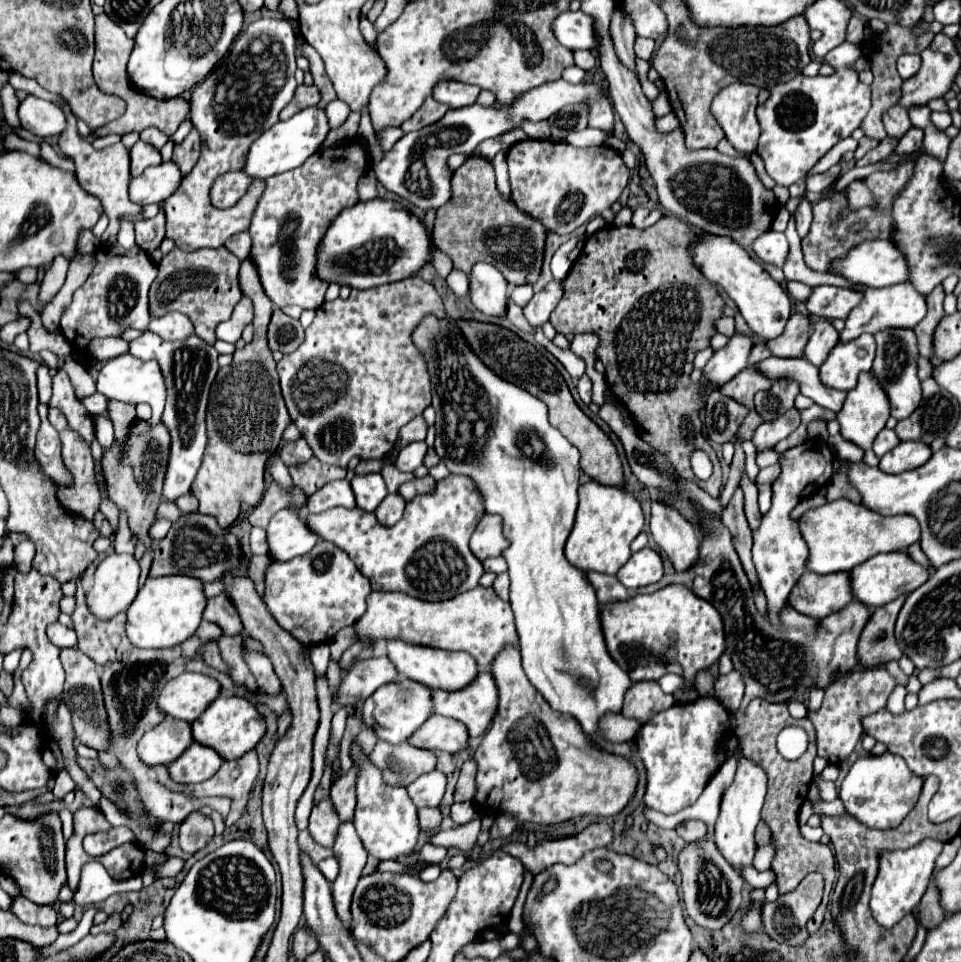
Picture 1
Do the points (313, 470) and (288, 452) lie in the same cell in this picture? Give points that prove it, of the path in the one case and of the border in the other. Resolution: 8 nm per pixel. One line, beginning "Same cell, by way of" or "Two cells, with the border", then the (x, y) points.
Two cells, with the border (288, 467), (299, 467), (300, 465), (302, 465), (302, 463), (307, 463), (313, 457)

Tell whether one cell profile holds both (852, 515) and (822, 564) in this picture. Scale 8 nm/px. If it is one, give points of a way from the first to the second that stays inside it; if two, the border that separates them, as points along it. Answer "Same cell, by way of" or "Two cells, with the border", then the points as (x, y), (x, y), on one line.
Same cell, by way of (842, 539)

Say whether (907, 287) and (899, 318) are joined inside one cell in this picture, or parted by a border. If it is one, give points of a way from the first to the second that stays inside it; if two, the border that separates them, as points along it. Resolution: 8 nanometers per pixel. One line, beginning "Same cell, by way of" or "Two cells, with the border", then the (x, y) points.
Same cell, by way of (911, 304)

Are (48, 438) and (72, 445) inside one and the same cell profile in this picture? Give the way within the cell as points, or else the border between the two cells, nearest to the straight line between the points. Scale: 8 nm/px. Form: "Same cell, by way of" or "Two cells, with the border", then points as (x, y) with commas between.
Two cells, with the border (49, 420), (53, 428), (59, 433), (62, 442), (62, 457), (66, 469), (69, 469), (69, 472), (74, 476), (74, 485), (71, 488), (58, 485)

